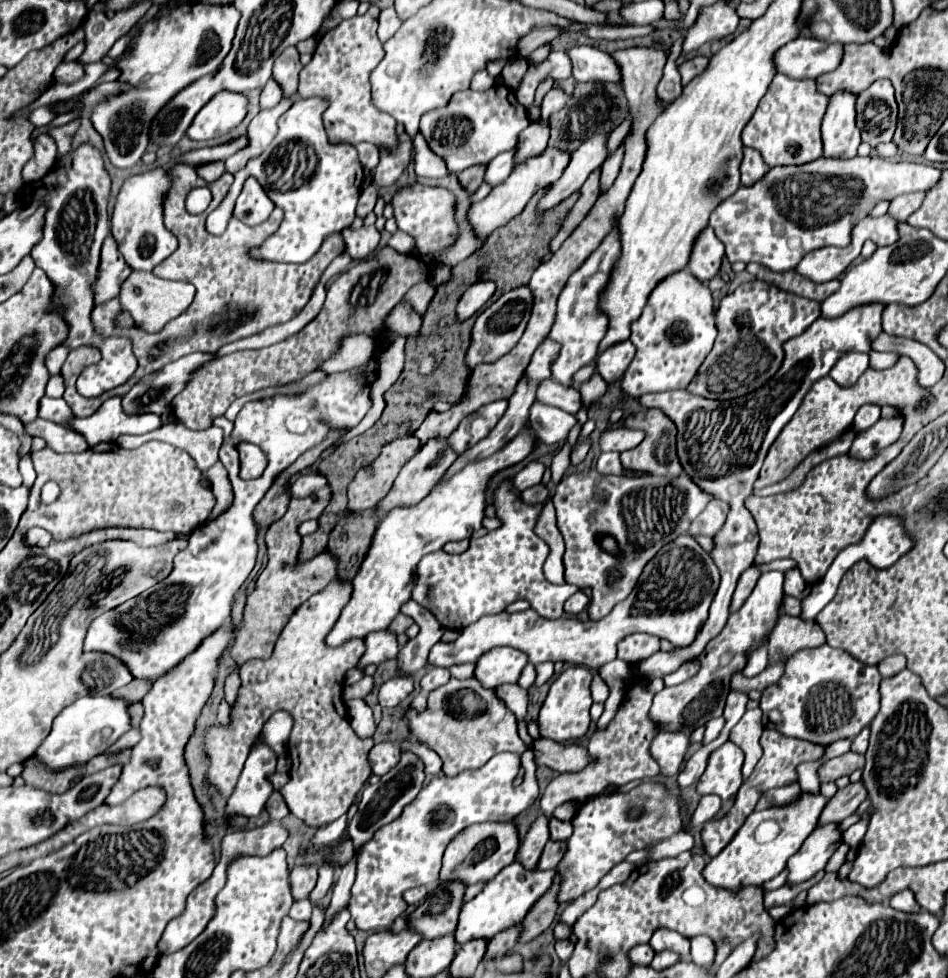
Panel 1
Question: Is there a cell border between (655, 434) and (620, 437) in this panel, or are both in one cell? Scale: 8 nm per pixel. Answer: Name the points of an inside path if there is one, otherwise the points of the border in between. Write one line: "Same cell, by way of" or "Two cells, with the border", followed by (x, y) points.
Two cells, with the border (620, 453), (638, 446), (645, 436), (642, 430), (622, 426)

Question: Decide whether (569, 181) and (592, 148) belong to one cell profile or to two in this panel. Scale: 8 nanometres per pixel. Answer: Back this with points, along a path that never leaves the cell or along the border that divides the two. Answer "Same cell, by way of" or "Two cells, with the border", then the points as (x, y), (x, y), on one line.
Same cell, by way of (580, 165)

